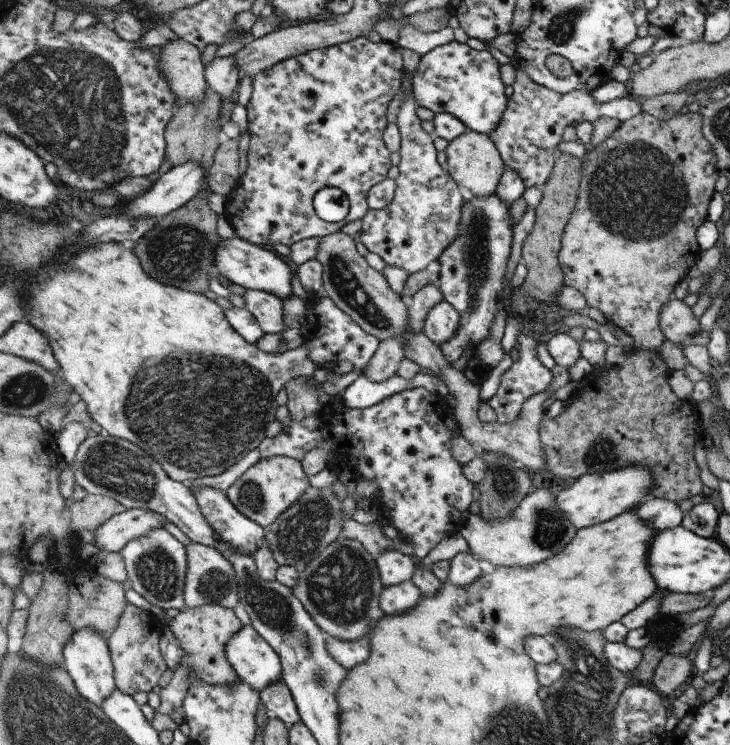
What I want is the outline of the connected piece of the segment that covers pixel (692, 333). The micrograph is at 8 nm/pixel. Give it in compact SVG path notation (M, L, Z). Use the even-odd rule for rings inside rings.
M679 299L667 300L659 310L657 324L664 338L672 343L687 346L697 344L706 346L710 334L701 330L699 321L691 314L691 307Z

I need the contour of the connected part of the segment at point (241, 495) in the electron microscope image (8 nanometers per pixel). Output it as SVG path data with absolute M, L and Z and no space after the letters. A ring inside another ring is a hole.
M281 455L267 460L259 459L226 490L227 496L239 512L268 529L310 488L309 475L303 470L300 461Z

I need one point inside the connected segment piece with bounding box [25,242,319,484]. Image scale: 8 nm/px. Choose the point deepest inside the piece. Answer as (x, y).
(205, 407)

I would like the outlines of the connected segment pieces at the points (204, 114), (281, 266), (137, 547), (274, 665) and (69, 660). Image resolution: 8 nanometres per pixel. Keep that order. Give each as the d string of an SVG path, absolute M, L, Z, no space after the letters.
M207 86L207 98L203 104L191 104L187 100L179 103L174 119L171 120L166 132L167 159L173 167L195 160L207 170L207 173L210 172L214 154L224 141L221 132L221 116L219 116L220 100L221 96L211 89L211 86Z
M236 234L221 240L223 242L215 250L215 266L222 276L246 290L265 290L281 296L285 301L293 296L293 270L287 266L287 262L283 262L279 254L270 247L257 245Z
M159 528L147 536L131 540L121 551L121 556L125 559L132 588L149 604L163 611L169 608L181 611L186 608L186 578L189 570L187 549L167 530Z
M252 624L245 625L230 644L227 644L227 658L238 672L240 680L251 684L255 690L262 692L283 679L283 664L279 653Z
M83 628L83 630L74 632L64 650L64 666L71 674L77 690L97 706L102 706L105 698L111 696L117 689L115 664L113 664L113 656L111 656L111 648L109 648L109 639L110 636L103 634L101 630Z

